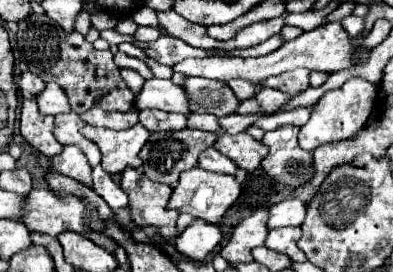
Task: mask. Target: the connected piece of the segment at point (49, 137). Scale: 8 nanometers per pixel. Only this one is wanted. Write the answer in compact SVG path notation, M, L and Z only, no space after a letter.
M35 98L23 102L19 122L21 122L21 136L45 156L57 156L63 150L63 146L57 142L53 134L55 126L53 118L45 118L39 112Z

